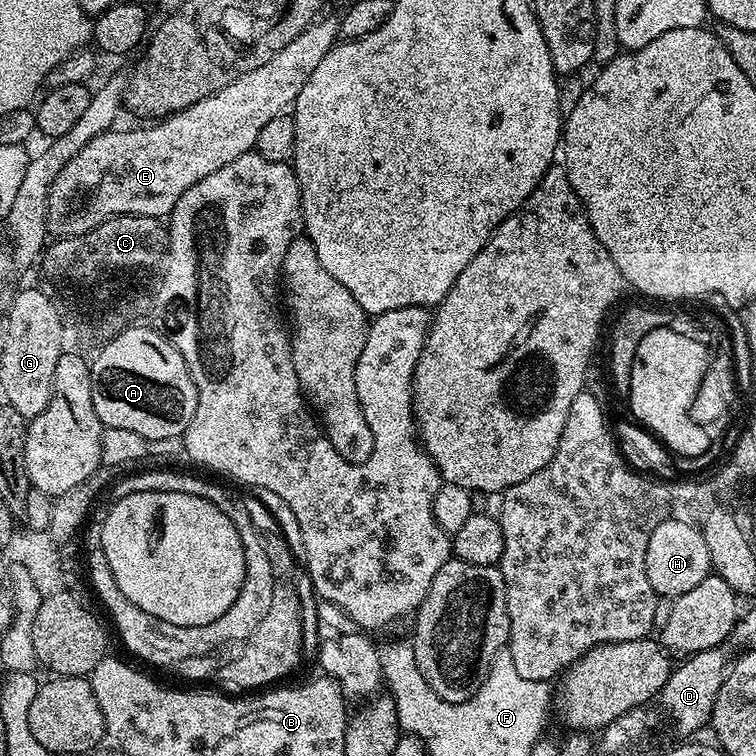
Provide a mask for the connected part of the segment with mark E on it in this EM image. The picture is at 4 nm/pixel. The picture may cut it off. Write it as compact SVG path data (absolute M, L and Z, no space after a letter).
M321 17L311 24L289 45L274 54L269 62L242 74L230 86L222 86L214 94L194 102L186 110L152 122L149 128L132 128L129 132L109 130L90 138L74 158L98 158L90 164L100 168L102 178L94 186L81 189L84 207L67 235L77 236L111 216L171 217L174 206L194 182L202 182L206 174L234 162L242 154L253 151L270 118L285 115L295 104L306 78L314 74L314 66L335 47L339 39L339 21Z

